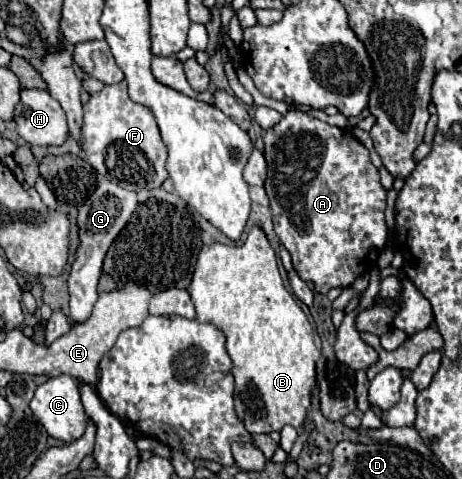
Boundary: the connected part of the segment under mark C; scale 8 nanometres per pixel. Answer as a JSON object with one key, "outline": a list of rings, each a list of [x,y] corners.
{"outline":[[[71,375],[51,377],[43,385],[39,385],[35,391],[35,397],[31,401],[31,411],[39,419],[39,423],[45,427],[45,431],[63,443],[71,443],[71,441],[79,439],[89,423],[87,413],[83,411],[83,405],[79,399],[77,379]]]}

